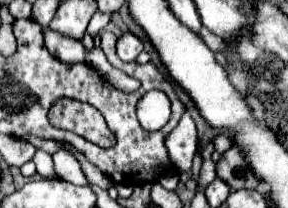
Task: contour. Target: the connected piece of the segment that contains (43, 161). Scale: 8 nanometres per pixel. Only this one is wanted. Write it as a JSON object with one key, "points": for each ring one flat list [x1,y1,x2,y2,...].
{"points":[[37,151,35,153,35,157,33,157,33,163,37,165,37,173,41,175,41,177,51,177,51,179,55,179,57,175,55,175,55,171,53,171,53,161,51,161,51,155,49,153,45,153,45,151]]}

